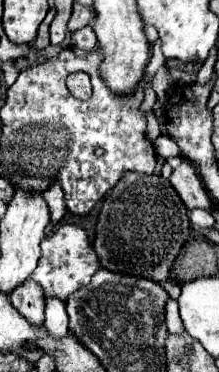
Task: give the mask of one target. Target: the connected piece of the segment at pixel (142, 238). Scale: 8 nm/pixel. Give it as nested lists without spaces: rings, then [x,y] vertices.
[[[126,174],[106,196],[96,224],[94,252],[100,266],[112,272],[164,282],[170,274],[170,264],[178,256],[182,244],[190,238],[188,210],[178,200],[170,182],[158,176]]]

